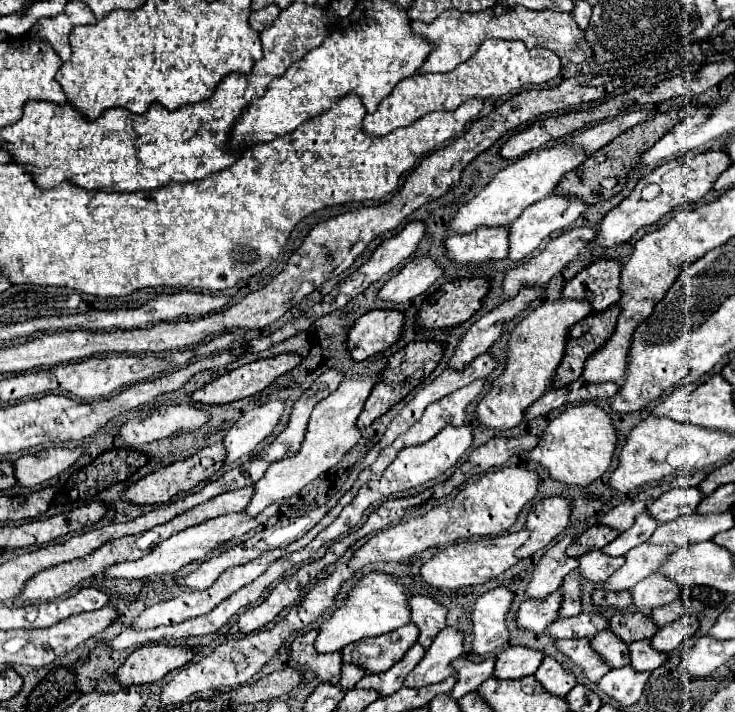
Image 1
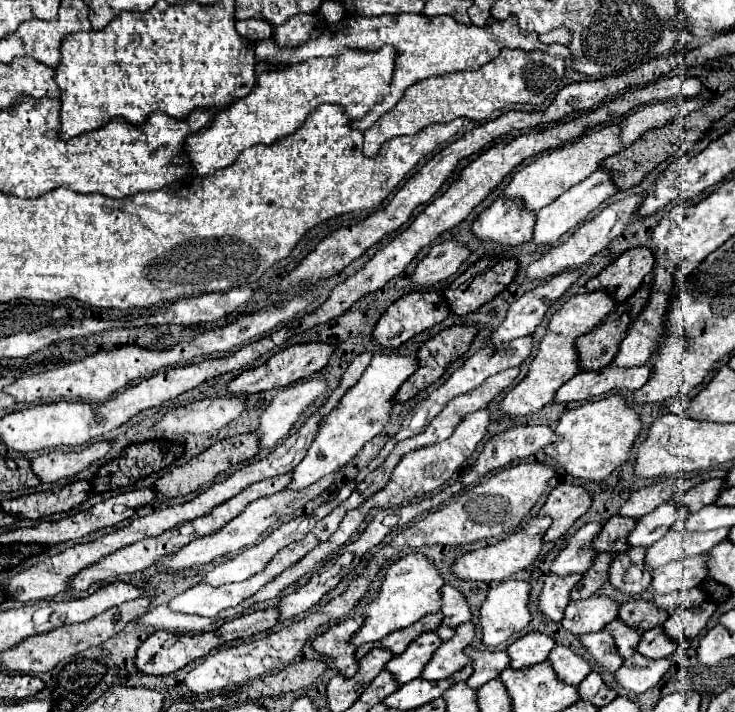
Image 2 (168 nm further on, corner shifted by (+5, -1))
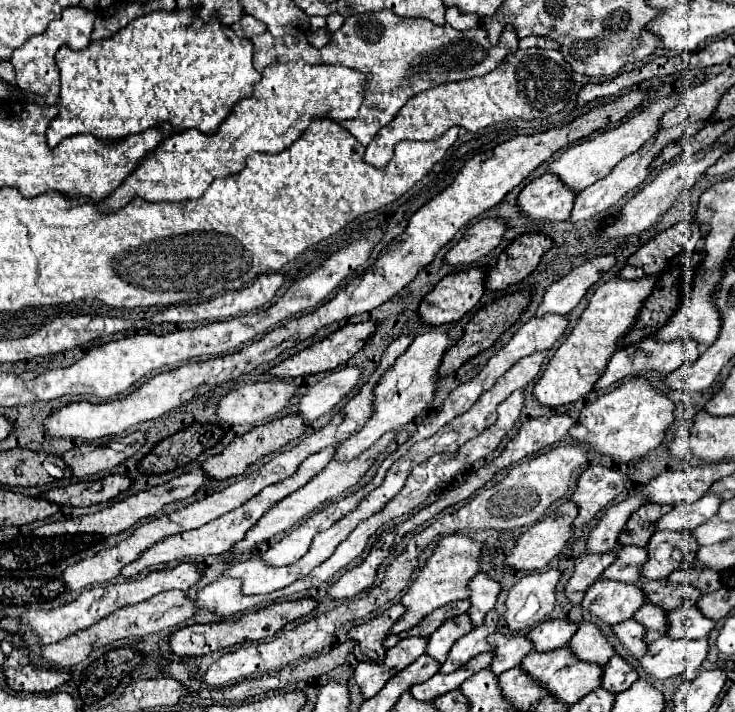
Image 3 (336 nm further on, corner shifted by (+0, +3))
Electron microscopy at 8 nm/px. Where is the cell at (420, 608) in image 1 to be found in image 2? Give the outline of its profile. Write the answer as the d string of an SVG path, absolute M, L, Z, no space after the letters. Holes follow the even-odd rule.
M446 584L442 588L442 612L444 622L436 630L436 634L440 634L442 640L450 640L456 634L456 626L472 620L472 610L466 596L452 584Z

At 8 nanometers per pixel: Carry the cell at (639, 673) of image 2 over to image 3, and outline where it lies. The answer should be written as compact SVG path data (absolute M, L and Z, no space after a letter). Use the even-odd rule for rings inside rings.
M667 636L649 644L647 654L639 660L645 674L651 678L673 678L687 668L695 670L707 656L707 638L671 640Z

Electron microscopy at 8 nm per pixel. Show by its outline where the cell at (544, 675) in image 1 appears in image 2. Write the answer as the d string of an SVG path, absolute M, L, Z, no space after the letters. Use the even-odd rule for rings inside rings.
M562 644L554 646L548 660L552 662L558 678L562 678L566 684L572 686L578 686L592 672L592 664L580 654L576 654L570 646L562 646Z

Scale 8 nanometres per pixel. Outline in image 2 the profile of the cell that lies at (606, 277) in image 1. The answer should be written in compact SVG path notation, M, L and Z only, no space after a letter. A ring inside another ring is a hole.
M646 246L642 248L632 248L632 250L626 250L616 262L612 262L606 270L602 270L596 278L588 280L586 284L586 290L606 290L610 294L614 294L614 300L618 302L624 302L626 298L630 298L630 294L634 294L638 290L638 286L642 284L644 276L650 274L654 268L654 252Z

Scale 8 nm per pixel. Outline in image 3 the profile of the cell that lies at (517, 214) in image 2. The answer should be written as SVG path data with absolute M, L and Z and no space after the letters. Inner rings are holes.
M543 174L519 192L517 208L529 220L563 222L573 208L573 196L557 176Z

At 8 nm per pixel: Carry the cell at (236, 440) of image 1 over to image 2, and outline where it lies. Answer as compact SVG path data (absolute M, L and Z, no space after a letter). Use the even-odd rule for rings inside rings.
M300 380L286 388L280 388L276 398L266 404L260 416L260 456L266 456L282 440L290 436L290 430L302 416L302 412L326 392L326 380Z

